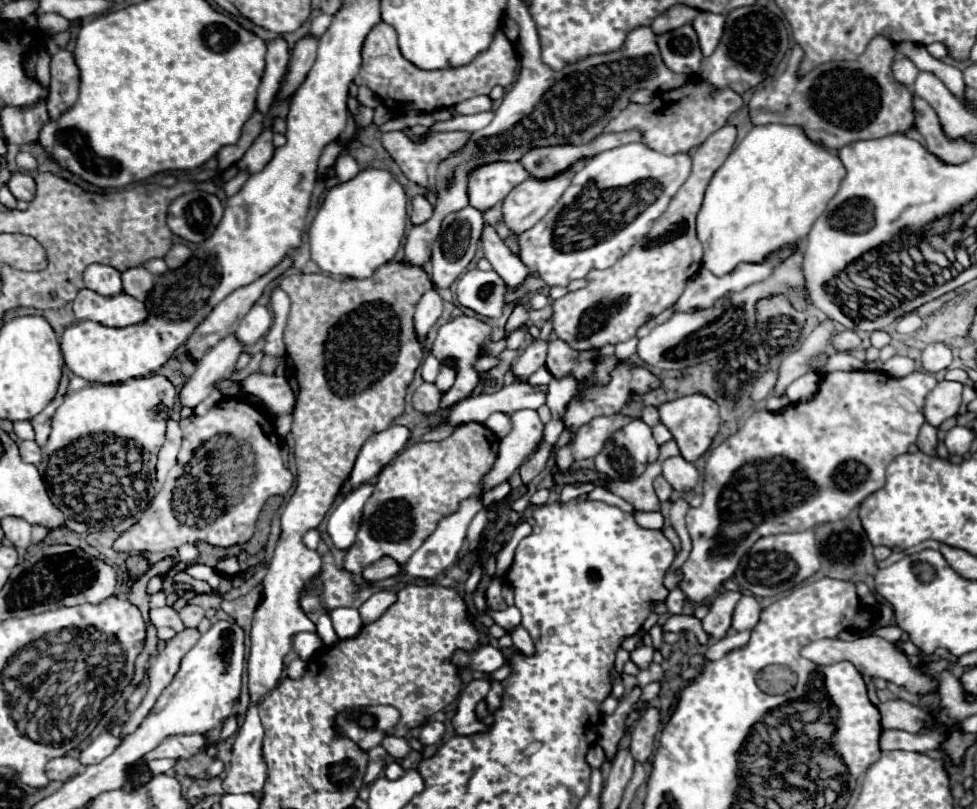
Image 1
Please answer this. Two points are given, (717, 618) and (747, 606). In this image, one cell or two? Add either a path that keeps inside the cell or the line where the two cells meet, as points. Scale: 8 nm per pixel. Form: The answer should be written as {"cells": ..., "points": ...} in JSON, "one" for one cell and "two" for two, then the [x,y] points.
{"cells":"two","points":[[732,628],[733,612],[735,611],[735,606],[737,605],[737,602],[739,602],[739,600],[741,599],[743,592]]}

